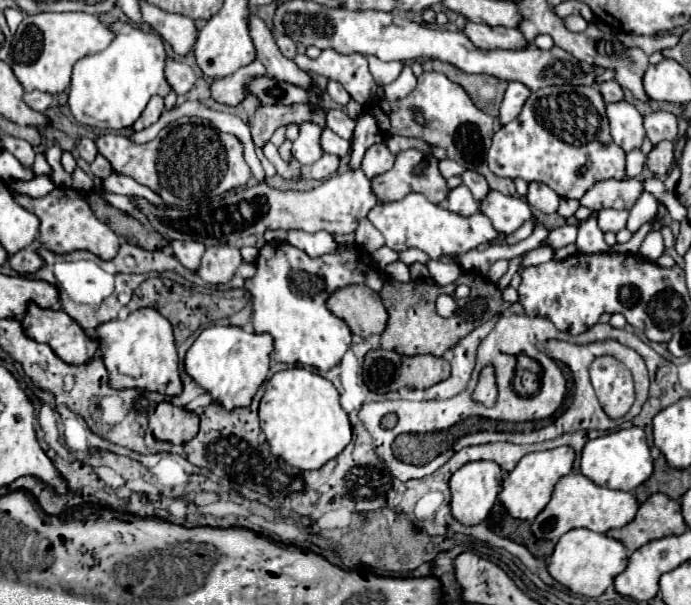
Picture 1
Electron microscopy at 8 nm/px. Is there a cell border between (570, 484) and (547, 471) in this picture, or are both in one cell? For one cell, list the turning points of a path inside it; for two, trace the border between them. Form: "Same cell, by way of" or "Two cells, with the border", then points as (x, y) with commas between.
Two cells, with the border (530, 522), (533, 522), (535, 517), (551, 501), (555, 485), (559, 482), (559, 479), (570, 473)

